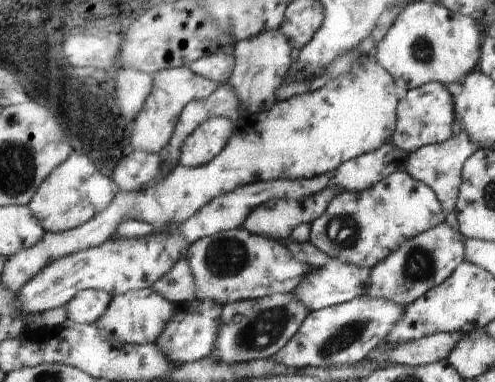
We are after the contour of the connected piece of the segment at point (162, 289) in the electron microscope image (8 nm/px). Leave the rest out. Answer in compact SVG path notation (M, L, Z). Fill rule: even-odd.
M184 258L179 259L161 279L151 285L151 289L161 294L171 303L190 302L195 297L195 281Z

